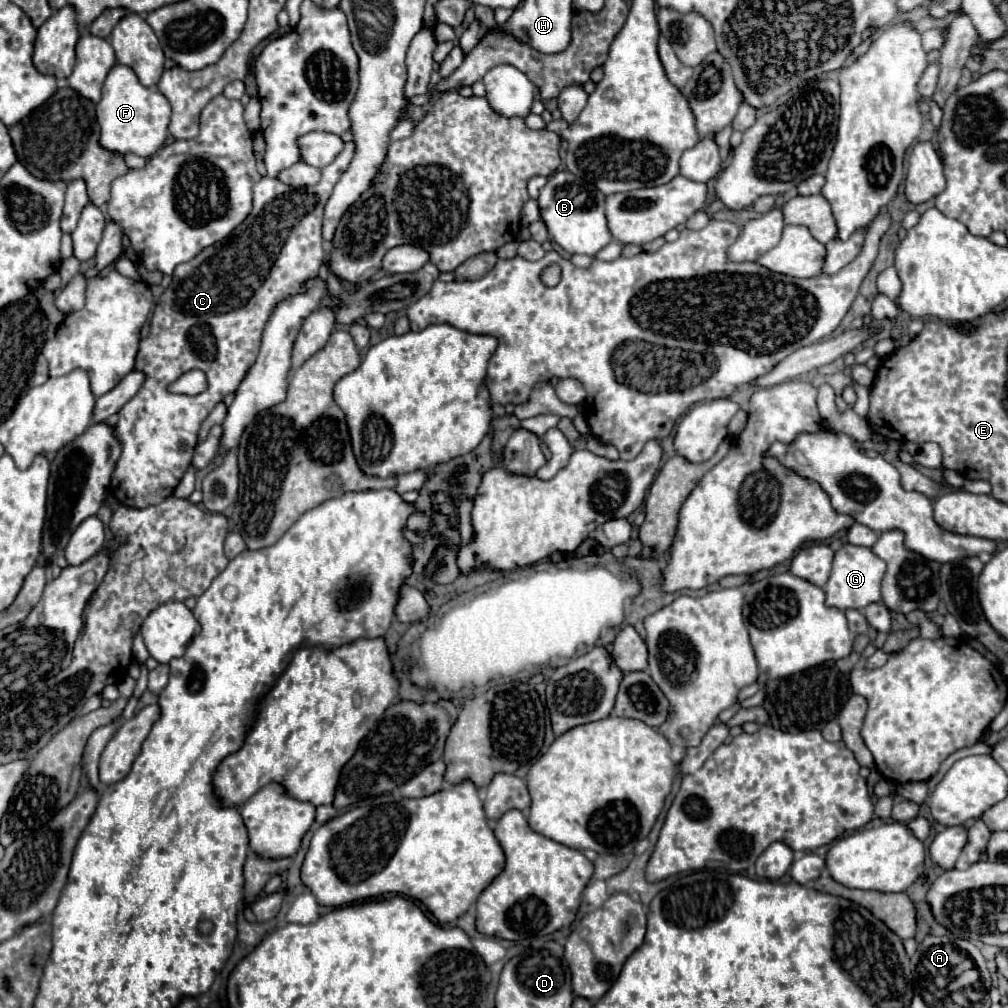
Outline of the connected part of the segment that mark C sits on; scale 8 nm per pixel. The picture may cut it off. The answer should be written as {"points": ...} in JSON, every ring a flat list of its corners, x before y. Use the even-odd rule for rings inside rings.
{"points":[[345,143,345,149,337,155,337,159,321,171,321,181,313,187,291,187,281,183,279,179,263,177,253,187,253,211,249,217,223,241,213,247,205,247,197,257,189,263,177,265,173,271,171,285,163,291,153,317,151,317,151,333,139,345,135,367,147,375,143,387,137,395,125,403,119,411,117,437,123,441,123,451,117,461,117,467,111,477,111,493,119,503,135,509,145,509,149,505,157,505,163,499,171,497,175,487,179,485,183,473,191,465,191,457,197,445,197,435,203,419,211,413,211,409,225,399,225,395,233,393,239,383,245,379,249,367,255,363,263,327,273,311,273,307,295,293,303,293,303,283,313,279,323,265,323,239,321,239,321,219,323,207,343,175,349,167,351,157,355,153,355,143],[191,369,201,369,207,373,209,389,197,397,189,395,173,395,167,387,179,379,183,373],[179,441,187,443,185,451,179,451]]}

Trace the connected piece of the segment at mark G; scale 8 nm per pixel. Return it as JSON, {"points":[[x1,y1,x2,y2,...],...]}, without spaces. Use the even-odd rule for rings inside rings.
{"points":[[845,543,833,559,831,577,825,583,823,591,827,595,827,605,837,609,865,609,869,603,881,601,881,579,885,575,885,561,879,559,869,547,857,547]]}

